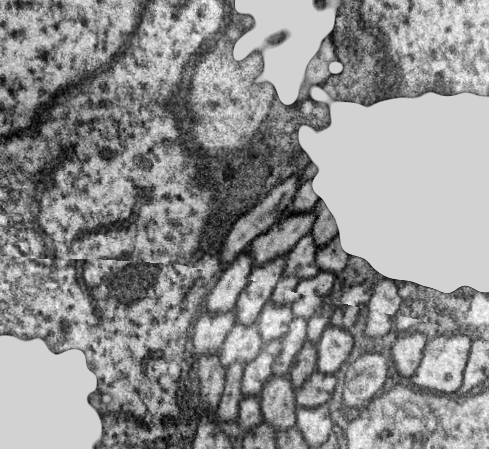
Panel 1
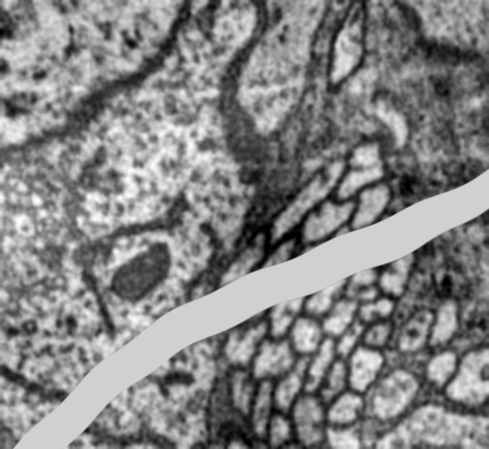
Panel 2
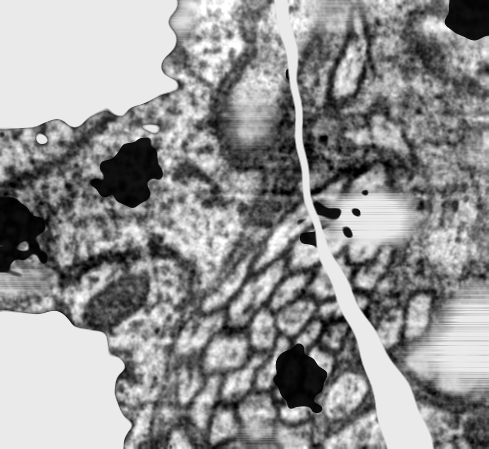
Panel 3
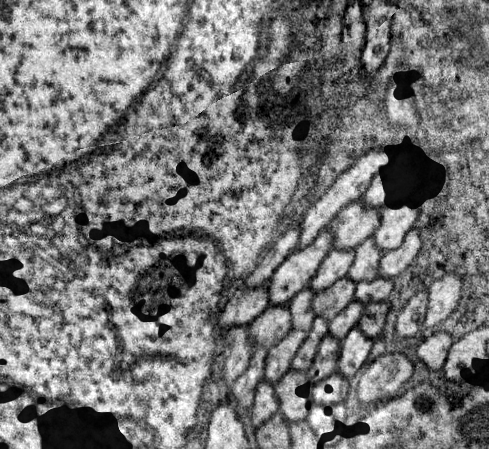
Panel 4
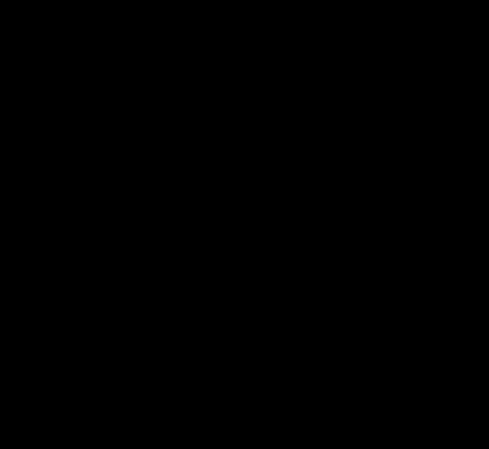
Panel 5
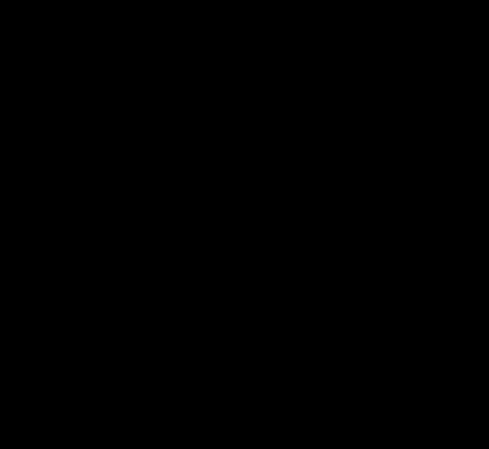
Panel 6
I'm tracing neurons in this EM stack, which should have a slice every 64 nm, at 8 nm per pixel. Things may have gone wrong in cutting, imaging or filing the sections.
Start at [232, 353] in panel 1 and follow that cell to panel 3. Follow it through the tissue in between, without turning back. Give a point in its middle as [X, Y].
[224, 354]

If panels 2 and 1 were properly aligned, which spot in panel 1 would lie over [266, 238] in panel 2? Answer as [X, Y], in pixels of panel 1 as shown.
[231, 242]

